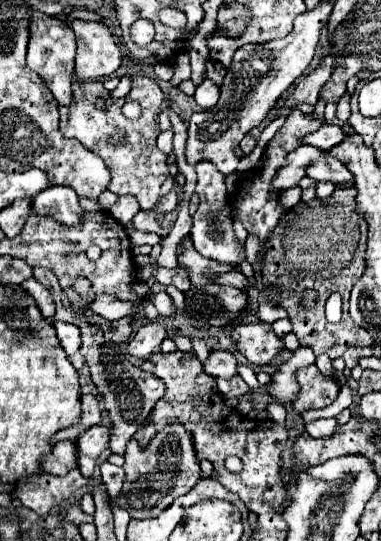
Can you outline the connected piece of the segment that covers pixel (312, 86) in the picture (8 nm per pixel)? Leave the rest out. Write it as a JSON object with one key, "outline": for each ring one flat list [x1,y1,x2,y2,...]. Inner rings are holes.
{"outline":[[329,55,315,71,311,71,309,75,305,75,305,77,297,83,297,87,295,87,295,91,289,95,289,99,285,99,283,105,277,109,277,117,281,117,281,115,283,115,285,111,289,111,289,109,295,109,295,107,301,105,301,103,307,103,307,105,315,107,317,101,319,101,319,89,321,89,323,83,331,77,331,67,333,67,333,59,331,59,331,55]]}

